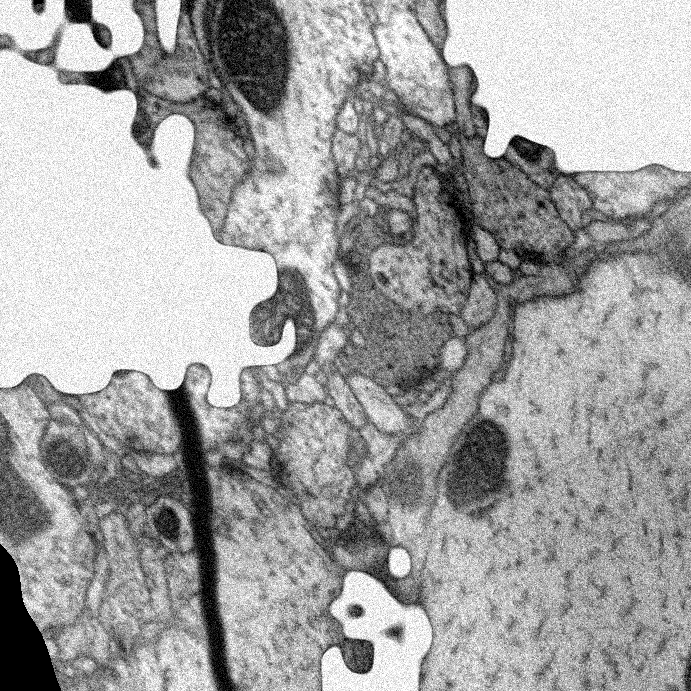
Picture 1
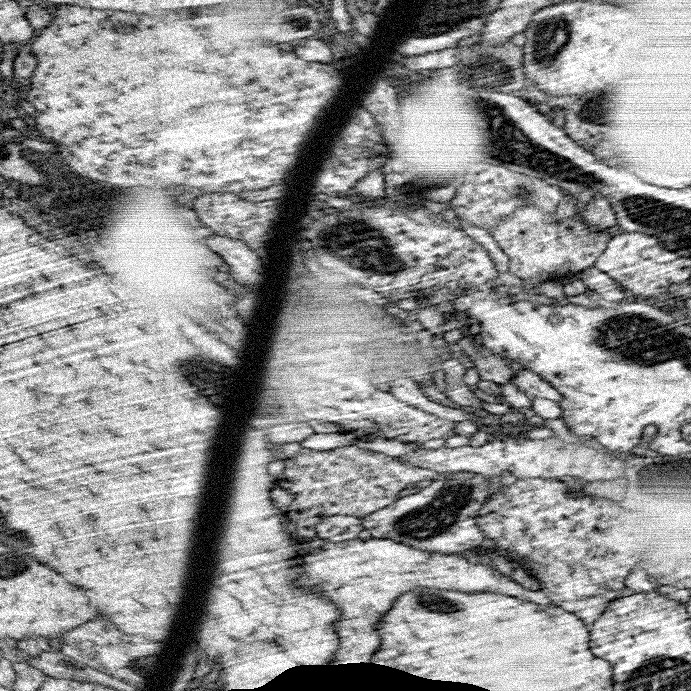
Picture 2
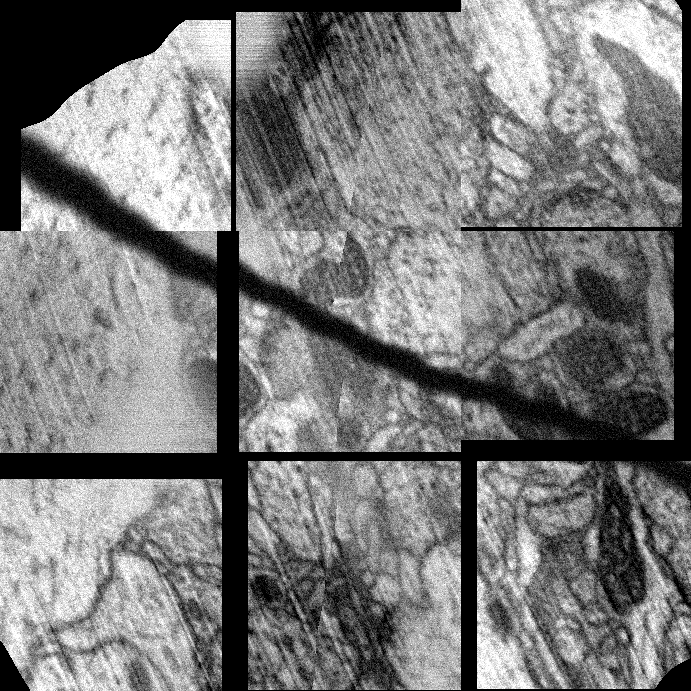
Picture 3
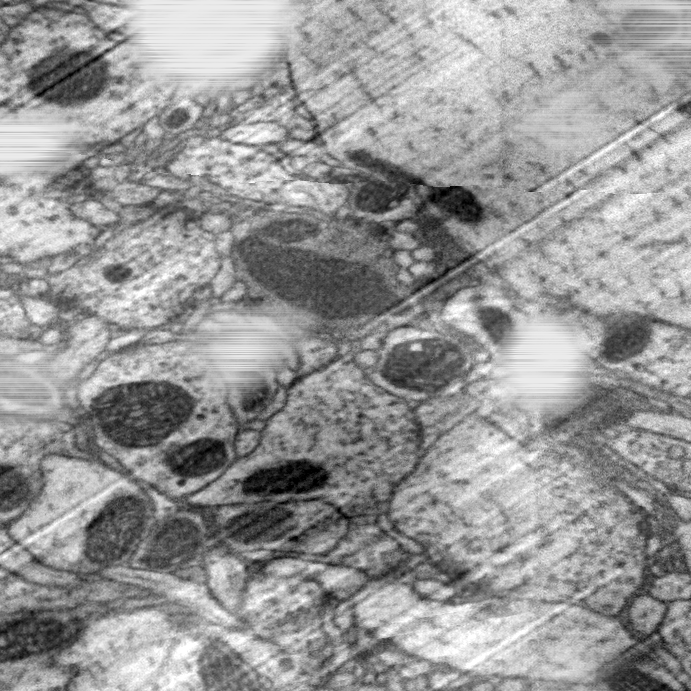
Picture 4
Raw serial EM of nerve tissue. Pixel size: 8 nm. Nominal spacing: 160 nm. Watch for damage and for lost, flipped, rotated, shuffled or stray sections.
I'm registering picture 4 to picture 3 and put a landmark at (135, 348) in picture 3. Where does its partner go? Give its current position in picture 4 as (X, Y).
(412, 146)

